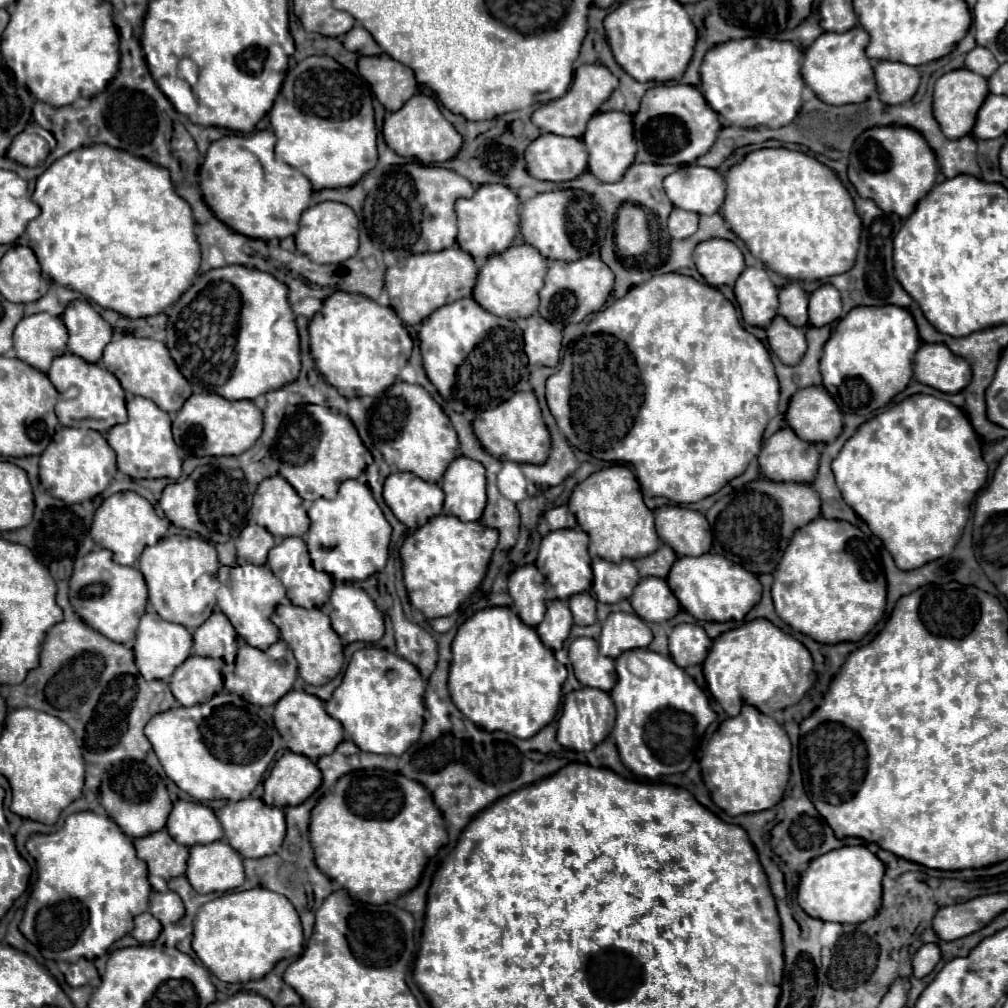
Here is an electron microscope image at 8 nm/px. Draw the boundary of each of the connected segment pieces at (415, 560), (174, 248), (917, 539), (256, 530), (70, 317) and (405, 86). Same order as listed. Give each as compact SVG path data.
M438 515L428 519L428 523L416 529L414 535L406 537L400 549L404 585L410 603L428 619L452 615L484 579L496 543L496 529L484 527L478 521L464 523L452 515Z
M100 143L100 145L80 147L80 149L76 149L76 151L70 151L70 153L68 153L68 155L64 155L64 157L56 159L56 161L54 161L54 163L52 163L52 165L50 165L50 167L48 167L40 177L38 177L34 195L32 195L32 201L40 205L42 213L40 213L34 221L30 221L30 223L28 223L25 233L18 239L17 244L30 247L30 249L36 253L38 263L40 263L40 269L42 269L42 277L48 281L49 288L52 283L72 287L74 291L82 293L84 297L88 297L90 301L98 303L98 305L100 305L100 307L104 307L104 309L112 309L112 311L116 311L116 313L120 313L120 315L126 315L126 317L130 317L130 319L138 319L138 317L150 317L150 315L158 315L158 313L162 313L168 305L172 305L176 299L180 299L180 295L182 295L182 293L192 285L192 279L196 277L196 271L198 271L198 267L200 267L200 247L198 247L196 233L194 233L194 217L192 217L192 209L190 209L190 205L188 205L188 203L186 203L186 201L184 201L184 199L174 191L174 185L172 185L172 181L170 181L170 173L168 173L168 169L164 169L164 167L160 167L160 165L156 165L156 163L150 163L150 161L146 161L146 159L142 159L142 157L134 157L134 155L130 155L130 153L126 153L126 151L120 151L120 149L114 149L114 147L108 147L108 145L102 145L102 143Z
M912 395L862 423L832 461L832 473L842 499L868 523L896 565L908 571L952 553L968 521L974 495L987 484L988 467L982 459L980 439L958 407L932 395Z
M252 523L246 525L244 531L235 540L236 563L254 563L254 565L264 565L268 551L274 547L274 537L260 525Z
M72 301L66 307L62 321L70 333L70 353L88 363L98 363L104 347L112 339L112 327L102 319L102 315L96 313L88 301Z
M388 55L360 57L358 73L370 83L376 99L386 107L386 111L398 111L418 87L412 69Z

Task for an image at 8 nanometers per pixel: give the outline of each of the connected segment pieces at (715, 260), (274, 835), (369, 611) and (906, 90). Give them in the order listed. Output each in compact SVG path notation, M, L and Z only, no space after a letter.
M708 239L694 249L698 273L708 285L734 285L744 271L742 251L726 239Z
M247 798L230 801L218 811L218 821L224 829L224 839L234 851L242 857L266 857L280 851L280 845L286 835L286 820L282 808L269 806L262 799Z
M356 582L335 584L330 605L332 629L346 645L354 641L374 643L384 635L384 615Z
M878 61L874 73L880 101L886 105L900 105L904 101L910 101L920 85L920 75L916 67L906 63Z

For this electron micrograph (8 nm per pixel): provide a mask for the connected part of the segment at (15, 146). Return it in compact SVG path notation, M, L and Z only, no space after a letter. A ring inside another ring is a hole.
M30 123L20 135L16 135L6 155L20 165L36 167L44 163L44 159L55 146L56 140L49 131L36 123Z

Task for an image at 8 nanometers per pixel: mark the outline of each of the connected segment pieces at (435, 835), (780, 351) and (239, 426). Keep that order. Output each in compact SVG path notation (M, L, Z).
M372 769L372 771L354 771L354 773L348 773L348 775L340 777L338 783L332 787L332 791L318 801L318 805L312 809L312 815L310 815L310 843L312 843L314 855L316 855L316 865L324 875L328 875L336 883L340 883L352 895L352 899L360 899L362 903L380 905L380 903L388 903L388 901L398 899L400 895L404 895L406 891L410 891L418 885L426 861L432 855L436 855L442 845L448 843L448 833L446 833L446 827L444 827L444 819L442 819L440 809L434 805L430 791L422 783L418 783L414 779L408 779L400 773L390 773L390 771L384 771L384 769Z
M776 315L766 329L768 345L784 365L796 365L807 349L806 329L792 327L784 317Z
M198 393L186 399L172 421L172 433L178 447L186 453L202 455L240 455L250 449L262 433L262 411L252 401L228 401L216 393Z

